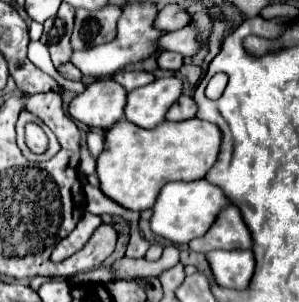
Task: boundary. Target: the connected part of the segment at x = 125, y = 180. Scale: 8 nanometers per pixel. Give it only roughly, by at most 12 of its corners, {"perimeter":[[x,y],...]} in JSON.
{"perimeter":[[198,117],[142,129],[120,119],[96,159],[100,191],[124,209],[194,181],[220,131]]}

